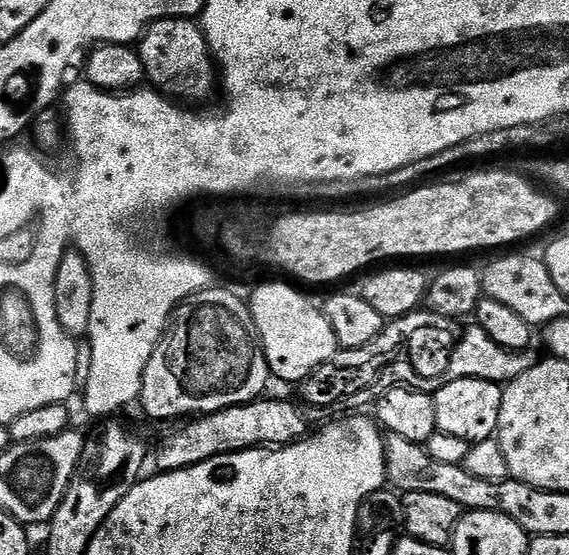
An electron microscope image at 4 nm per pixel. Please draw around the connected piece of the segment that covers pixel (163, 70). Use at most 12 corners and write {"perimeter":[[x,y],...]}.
{"perimeter":[[197,20],[154,21],[136,48],[145,80],[174,99],[215,92]]}

